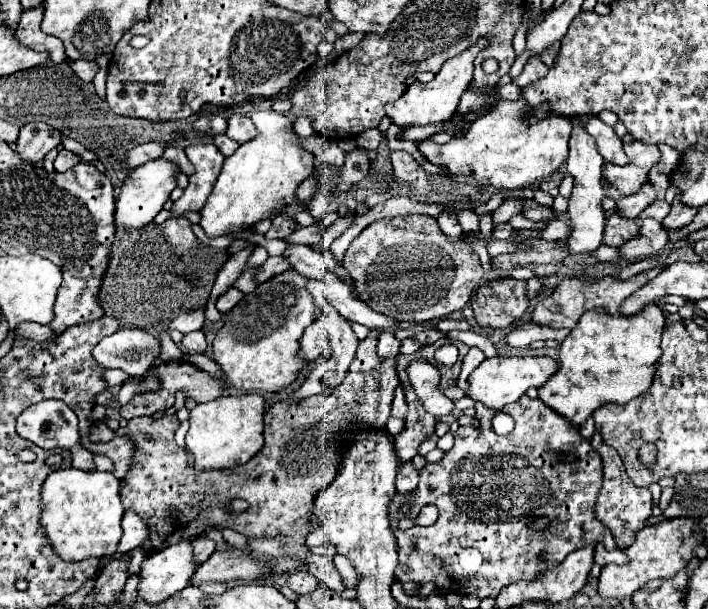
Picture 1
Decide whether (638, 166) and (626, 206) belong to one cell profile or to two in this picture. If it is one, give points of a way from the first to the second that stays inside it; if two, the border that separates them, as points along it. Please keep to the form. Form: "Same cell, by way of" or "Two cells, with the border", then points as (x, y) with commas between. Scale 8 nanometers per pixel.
Two cells, with the border (603, 177), (624, 196), (634, 195), (645, 185), (650, 184)

